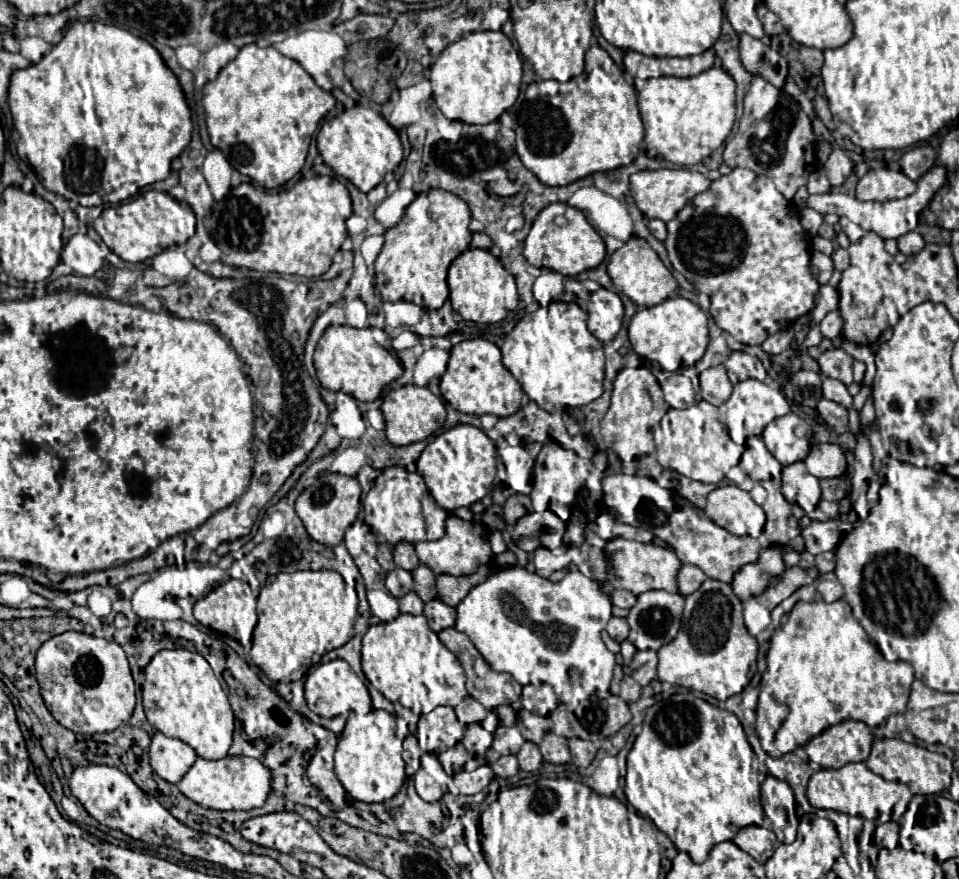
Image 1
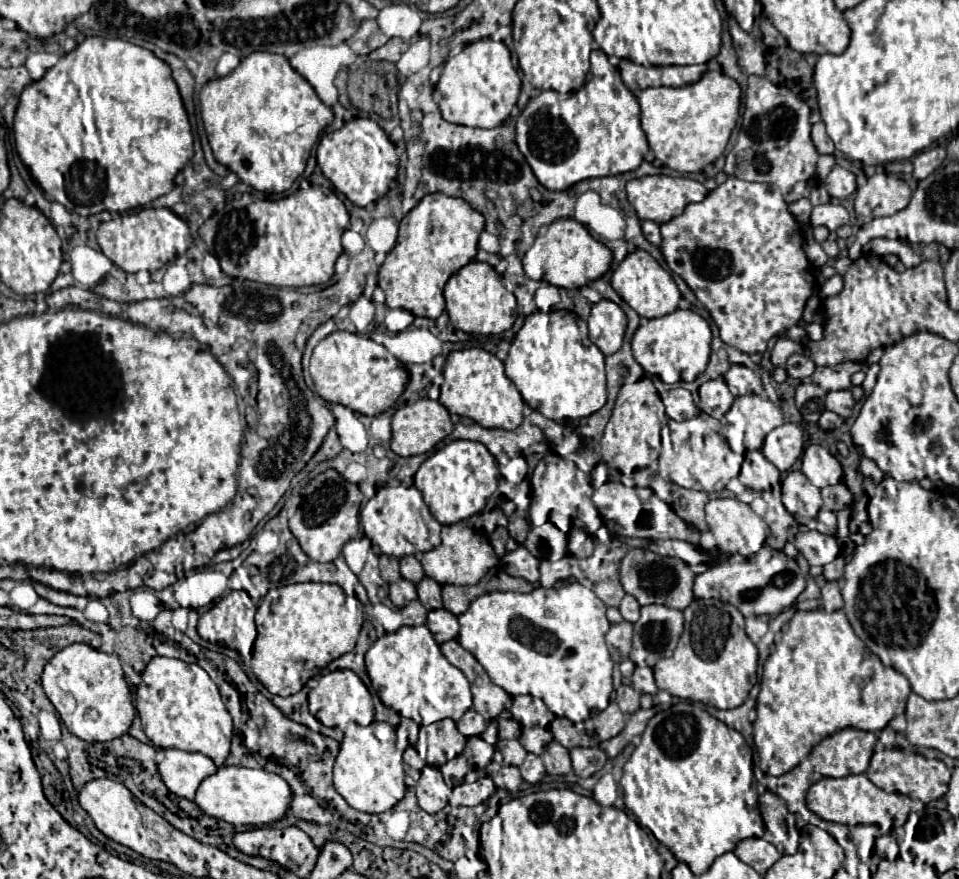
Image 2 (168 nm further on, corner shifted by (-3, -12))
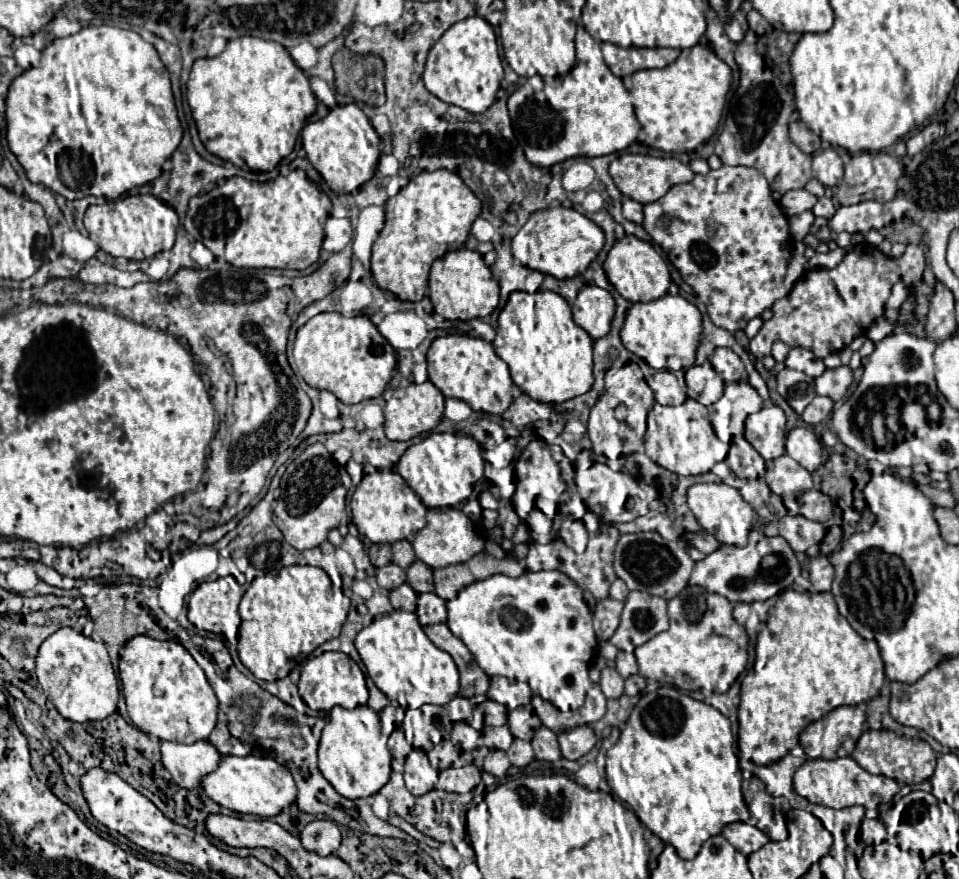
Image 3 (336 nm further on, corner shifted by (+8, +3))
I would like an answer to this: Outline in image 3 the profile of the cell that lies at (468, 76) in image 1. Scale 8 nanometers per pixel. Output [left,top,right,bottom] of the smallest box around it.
[422,15,504,113]

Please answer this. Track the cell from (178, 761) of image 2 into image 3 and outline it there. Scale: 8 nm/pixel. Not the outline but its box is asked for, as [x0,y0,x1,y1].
[162,741,220,789]

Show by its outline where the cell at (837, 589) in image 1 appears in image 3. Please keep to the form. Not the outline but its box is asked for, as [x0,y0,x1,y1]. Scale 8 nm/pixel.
[810,555,834,591]

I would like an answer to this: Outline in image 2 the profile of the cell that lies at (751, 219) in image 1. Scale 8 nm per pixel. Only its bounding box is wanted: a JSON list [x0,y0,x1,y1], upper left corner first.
[661,178,815,354]

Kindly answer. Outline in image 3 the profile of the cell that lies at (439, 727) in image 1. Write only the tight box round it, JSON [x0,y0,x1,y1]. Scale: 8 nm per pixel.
[398,704,452,752]

